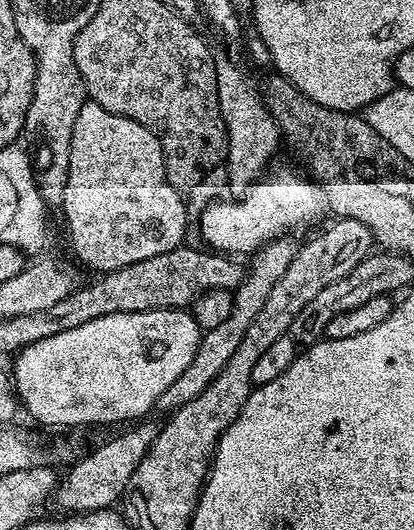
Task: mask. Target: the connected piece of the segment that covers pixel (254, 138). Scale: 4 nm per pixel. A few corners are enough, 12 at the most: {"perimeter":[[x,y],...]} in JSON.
{"perimeter":[[218,55],[216,93],[235,183],[253,185],[280,144],[259,88]]}

